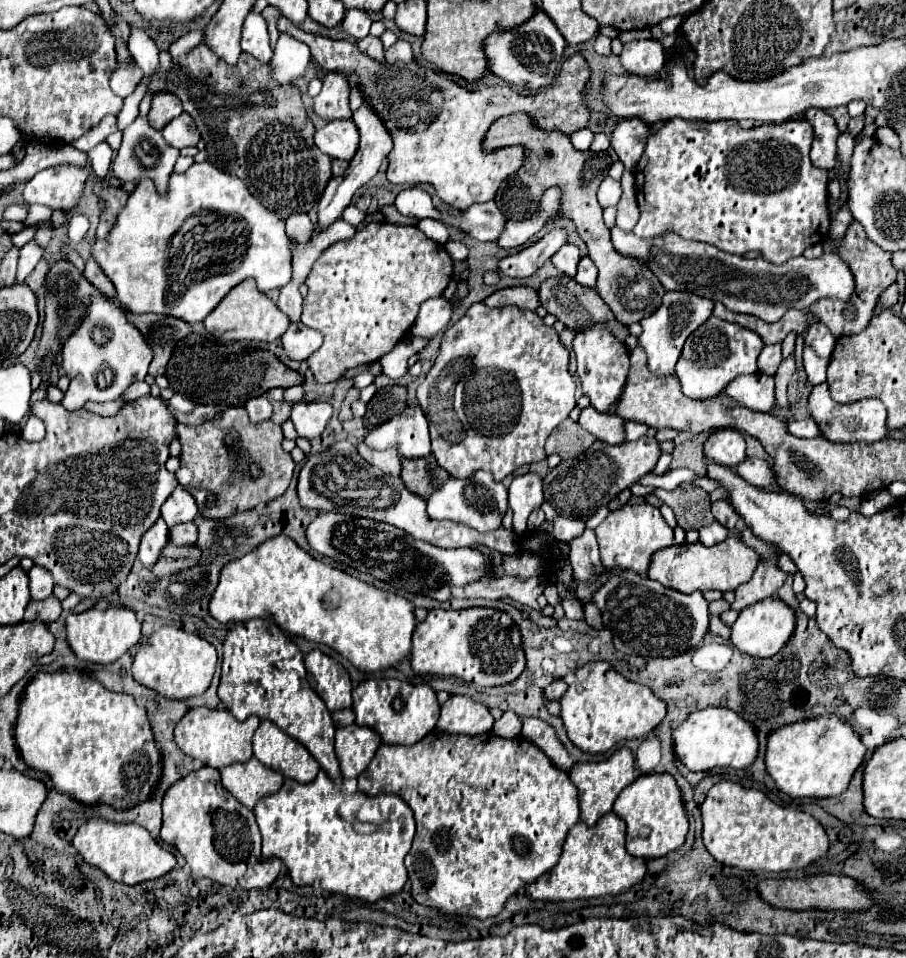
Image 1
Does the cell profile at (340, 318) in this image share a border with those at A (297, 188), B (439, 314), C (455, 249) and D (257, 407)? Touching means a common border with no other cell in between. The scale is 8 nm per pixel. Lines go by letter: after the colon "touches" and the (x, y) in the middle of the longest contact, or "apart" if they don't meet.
A: apart
B: touches (419, 307)
C: touches (447, 252)
D: apart

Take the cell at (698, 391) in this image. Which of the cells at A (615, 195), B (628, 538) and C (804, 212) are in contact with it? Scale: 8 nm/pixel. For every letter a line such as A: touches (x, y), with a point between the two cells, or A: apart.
A: apart
B: apart
C: apart

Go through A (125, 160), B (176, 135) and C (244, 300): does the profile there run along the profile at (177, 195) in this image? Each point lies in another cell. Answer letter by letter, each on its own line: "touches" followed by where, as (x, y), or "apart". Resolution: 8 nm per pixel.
A: touches (155, 183)
B: apart
C: touches (231, 289)

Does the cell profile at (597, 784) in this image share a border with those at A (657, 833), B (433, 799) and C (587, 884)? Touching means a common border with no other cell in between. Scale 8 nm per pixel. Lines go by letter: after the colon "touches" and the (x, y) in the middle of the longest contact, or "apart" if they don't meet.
A: touches (621, 791)
B: touches (577, 794)
C: touches (597, 820)

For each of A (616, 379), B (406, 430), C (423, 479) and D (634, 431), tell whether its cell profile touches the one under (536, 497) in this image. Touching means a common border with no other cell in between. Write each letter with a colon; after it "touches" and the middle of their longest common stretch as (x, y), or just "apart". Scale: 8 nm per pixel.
A: apart
B: apart
C: apart
D: apart

